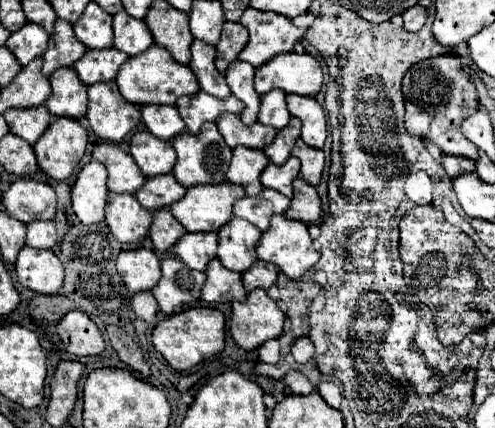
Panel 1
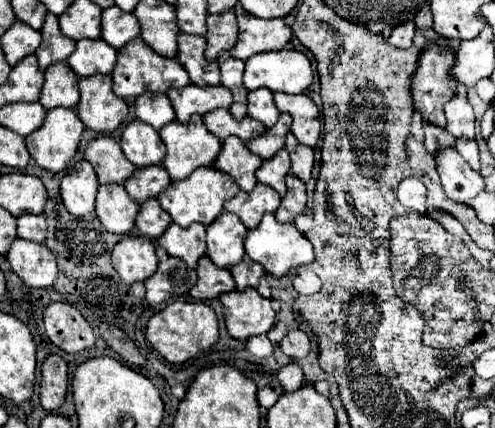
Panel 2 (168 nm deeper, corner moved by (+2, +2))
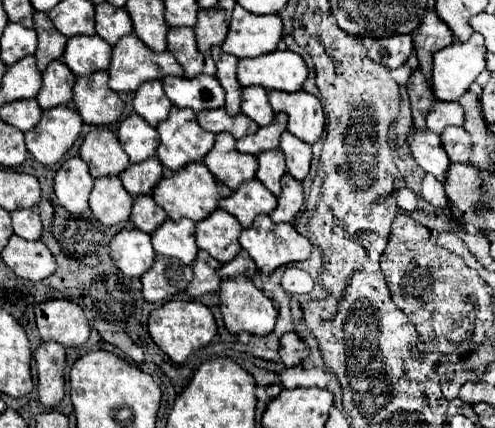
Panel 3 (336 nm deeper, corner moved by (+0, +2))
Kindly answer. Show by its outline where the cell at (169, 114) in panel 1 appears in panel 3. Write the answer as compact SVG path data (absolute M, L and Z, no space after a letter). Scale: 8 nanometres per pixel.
M158 80L144 82L134 92L134 110L152 126L166 120L170 108L172 108L172 104L170 104L168 96L164 94L164 88Z

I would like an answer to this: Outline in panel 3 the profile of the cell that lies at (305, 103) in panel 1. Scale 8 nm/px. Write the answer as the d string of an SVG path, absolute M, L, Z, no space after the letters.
M270 90L268 102L274 112L288 114L288 132L292 132L296 138L314 144L322 136L324 112L316 96L304 90L298 92Z

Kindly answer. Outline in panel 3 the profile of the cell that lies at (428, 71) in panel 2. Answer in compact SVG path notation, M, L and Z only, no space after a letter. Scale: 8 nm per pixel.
M428 8L428 12L422 16L422 24L414 32L414 52L418 56L420 68L424 76L430 80L430 64L432 64L432 52L446 48L454 42L454 36L450 28L438 20L438 14L434 8Z

